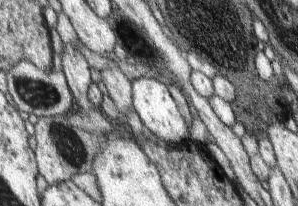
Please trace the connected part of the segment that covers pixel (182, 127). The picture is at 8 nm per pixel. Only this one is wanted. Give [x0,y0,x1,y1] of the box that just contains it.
[132,77,189,149]

